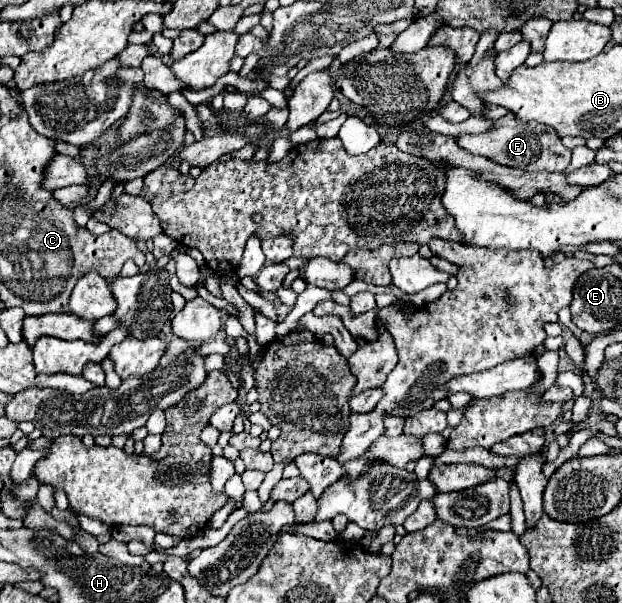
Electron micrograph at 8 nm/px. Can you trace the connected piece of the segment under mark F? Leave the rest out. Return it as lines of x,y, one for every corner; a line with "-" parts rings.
504,115
502,119
494,121
494,127
486,133
478,135
460,135
456,137
458,147
466,149
468,153
482,155
492,159
494,163
506,165
506,167
518,167
526,171
564,171
570,163
570,149
562,145
560,137
552,131
552,127
546,127
542,123
522,123
516,121
514,115

